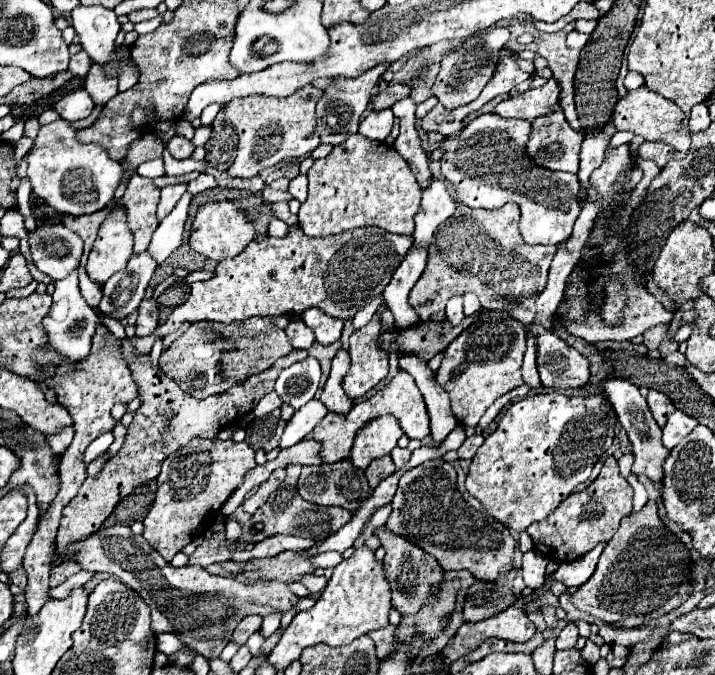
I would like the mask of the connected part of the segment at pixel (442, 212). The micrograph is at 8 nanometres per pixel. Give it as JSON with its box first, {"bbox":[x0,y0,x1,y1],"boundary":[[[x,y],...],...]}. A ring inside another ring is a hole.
{"bbox":[412,180,456,248],"boundary":[[[432,180],[432,184],[422,192],[422,204],[416,214],[416,228],[412,234],[414,248],[430,248],[436,228],[454,214],[456,200],[446,190],[442,180]]]}

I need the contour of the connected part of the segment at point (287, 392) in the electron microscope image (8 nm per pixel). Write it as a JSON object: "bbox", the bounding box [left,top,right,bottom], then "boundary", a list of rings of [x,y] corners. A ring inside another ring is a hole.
{"bbox":[274,356,322,410],"boundary":[[[308,356],[306,360],[294,362],[286,370],[282,370],[274,390],[282,398],[282,402],[290,404],[294,410],[300,410],[314,398],[320,376],[322,372],[318,360]]]}

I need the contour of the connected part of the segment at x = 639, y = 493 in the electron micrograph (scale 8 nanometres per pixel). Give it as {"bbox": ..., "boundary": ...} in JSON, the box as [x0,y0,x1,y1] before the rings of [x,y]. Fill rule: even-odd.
{"bbox":[627,473,648,512],"boundary":[[[631,473],[627,477],[627,481],[629,482],[629,484],[634,490],[632,512],[639,512],[644,506],[644,504],[646,504],[646,502],[648,501],[647,491],[643,486],[643,484],[641,484],[638,481],[638,478],[634,474]]]}

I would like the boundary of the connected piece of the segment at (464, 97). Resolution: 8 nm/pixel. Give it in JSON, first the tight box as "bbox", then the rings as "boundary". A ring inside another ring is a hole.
{"bbox":[432,26,510,110],"boundary":[[[494,26],[494,28],[488,28],[488,30],[468,38],[466,42],[462,42],[460,46],[456,46],[444,54],[444,58],[440,62],[440,72],[432,84],[432,92],[446,110],[466,106],[480,96],[480,92],[488,84],[488,80],[492,80],[492,76],[498,68],[500,50],[508,42],[508,38],[510,38],[508,28]]]}

